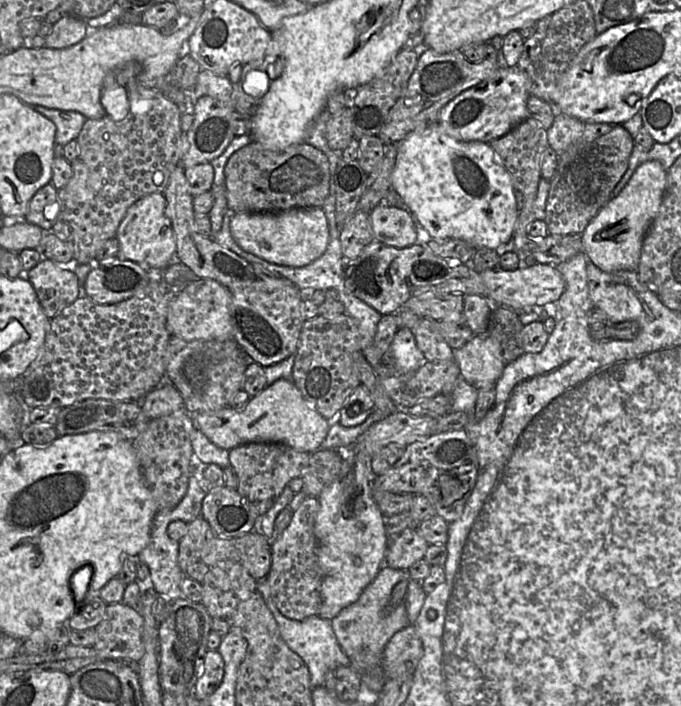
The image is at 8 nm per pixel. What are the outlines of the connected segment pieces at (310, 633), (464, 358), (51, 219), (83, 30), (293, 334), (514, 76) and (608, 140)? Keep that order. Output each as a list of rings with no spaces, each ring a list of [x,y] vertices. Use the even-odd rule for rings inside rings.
[[[267,576],[257,580],[256,590],[261,593],[265,603],[272,612],[282,639],[307,665],[311,677],[311,686],[313,688],[323,686],[325,676],[329,671],[335,671],[338,667],[350,665],[350,659],[340,647],[330,620],[323,619],[319,616],[310,616],[304,620],[293,620],[285,617],[279,611],[271,597],[271,589]]]
[[[475,335],[464,346],[453,350],[453,359],[459,366],[460,375],[477,390],[495,387],[506,367],[500,343],[491,335]]]
[[[49,182],[30,199],[23,220],[50,231],[59,214],[58,190]]]
[[[66,15],[53,24],[52,31],[45,37],[45,47],[63,49],[75,45],[89,33],[87,22],[73,15]]]
[[[283,277],[271,281],[256,279],[247,286],[231,289],[232,338],[261,366],[271,366],[296,354],[305,320],[301,314],[300,289]]]
[[[500,59],[497,74],[457,95],[441,109],[437,122],[448,134],[461,141],[480,141],[489,144],[529,118],[527,109],[529,96],[526,74],[517,66],[504,66]]]
[[[615,125],[613,126],[612,130],[597,138],[592,143],[586,145],[581,151],[579,152],[578,156],[571,161],[569,164],[560,164],[560,160],[558,158],[558,166],[555,171],[555,174],[553,177],[549,180],[550,182],[550,188],[548,193],[548,198],[546,202],[546,216],[545,216],[545,223],[548,228],[548,233],[552,235],[573,235],[573,234],[579,234],[581,235],[588,224],[591,222],[591,220],[596,216],[598,211],[611,199],[611,194],[615,188],[615,186],[618,184],[622,176],[627,170],[628,167],[628,161],[630,158],[630,155],[633,151],[633,147],[635,146],[634,138],[623,128],[622,125]]]

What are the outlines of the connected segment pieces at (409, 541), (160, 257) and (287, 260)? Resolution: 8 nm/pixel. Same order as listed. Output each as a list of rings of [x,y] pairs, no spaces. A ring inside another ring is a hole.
[[[405,530],[396,539],[388,541],[384,565],[407,571],[416,561],[424,558],[428,546],[416,530]]]
[[[164,193],[147,194],[134,202],[126,211],[117,229],[119,255],[146,269],[166,269],[176,258],[176,240],[170,219],[165,214]]]
[[[322,208],[233,213],[230,231],[243,250],[274,264],[289,267],[303,267],[317,260],[326,251],[330,239],[328,221]]]

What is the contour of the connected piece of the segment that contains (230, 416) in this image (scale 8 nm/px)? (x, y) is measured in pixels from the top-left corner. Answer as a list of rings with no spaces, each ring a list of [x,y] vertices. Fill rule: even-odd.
[[[286,379],[277,380],[251,397],[244,409],[225,407],[191,414],[195,429],[200,430],[216,446],[229,451],[244,444],[272,442],[312,454],[320,449],[330,426],[330,422],[307,403],[294,382]]]

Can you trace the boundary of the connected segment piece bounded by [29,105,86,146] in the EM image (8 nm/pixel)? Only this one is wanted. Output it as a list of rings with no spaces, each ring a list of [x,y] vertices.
[[[41,105],[29,106],[55,124],[55,142],[62,146],[78,137],[86,121],[86,117],[77,111],[51,109]]]

